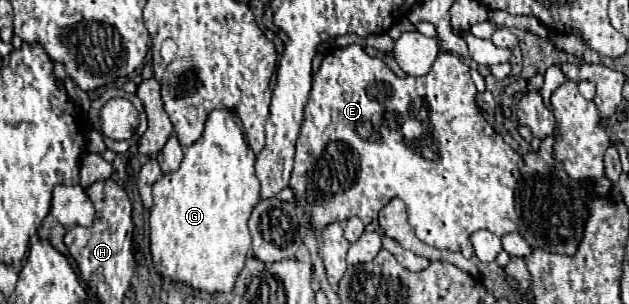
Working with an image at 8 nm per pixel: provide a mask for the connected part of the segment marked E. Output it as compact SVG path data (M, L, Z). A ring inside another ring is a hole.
M348 45L348 47L338 47L324 55L322 65L318 73L314 75L312 81L312 93L310 101L306 105L304 113L304 125L300 131L300 137L296 141L296 157L294 157L294 171L290 177L290 189L294 193L296 207L302 209L302 215L310 221L310 225L316 231L322 231L330 223L346 223L350 217L362 219L364 225L370 221L378 219L378 211L394 197L400 197L408 205L408 223L416 231L416 237L424 241L430 247L436 249L448 249L448 251L464 251L470 247L470 235L478 229L488 229L496 235L506 235L518 229L518 215L514 209L514 189L518 181L518 163L514 161L514 149L504 143L502 135L496 133L490 123L482 117L478 105L476 105L476 85L470 79L468 65L460 55L454 53L440 53L438 59L434 61L432 69L424 77L398 77L392 73L392 69L380 59L380 57L370 57L362 45ZM412 103L422 103L422 117L418 117L412 109Z

